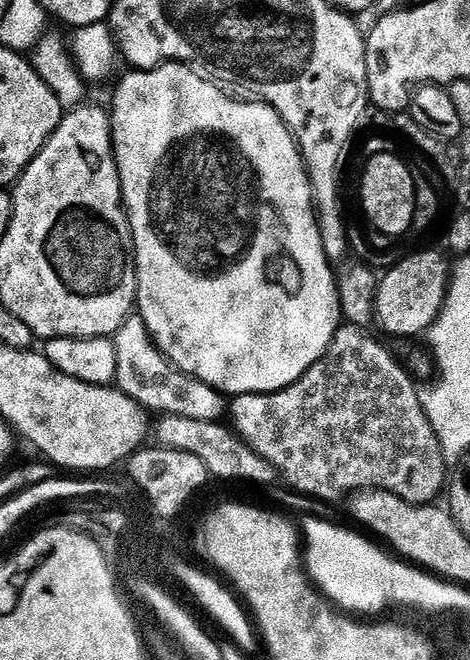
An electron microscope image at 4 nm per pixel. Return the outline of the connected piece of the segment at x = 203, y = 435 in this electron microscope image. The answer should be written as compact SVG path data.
M167 414L161 415L157 420L160 421L157 424L155 421L154 424L155 443L162 448L173 448L179 452L194 454L194 458L202 458L209 477L216 479L217 476L220 480L245 480L248 484L272 484L275 480L278 480L276 469L272 468L254 450L250 450L247 442L240 439L227 423L214 420L195 420L194 418L182 418L181 416L169 416Z

